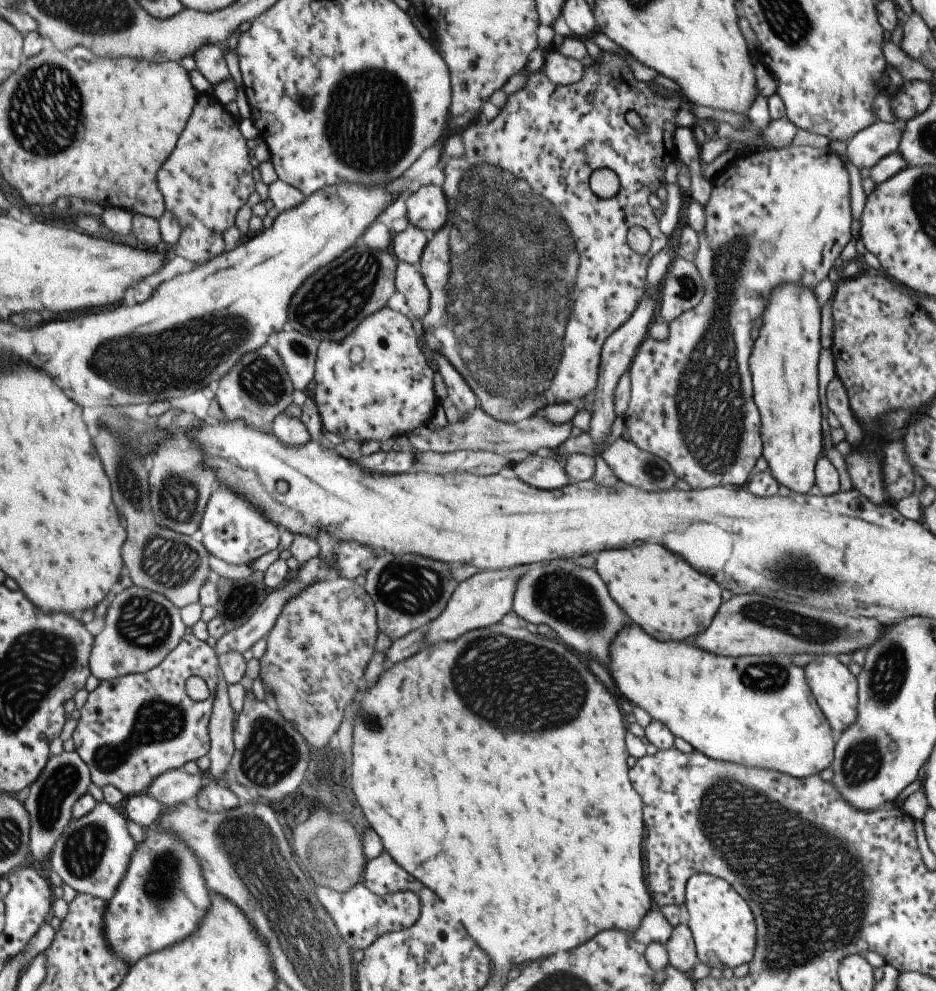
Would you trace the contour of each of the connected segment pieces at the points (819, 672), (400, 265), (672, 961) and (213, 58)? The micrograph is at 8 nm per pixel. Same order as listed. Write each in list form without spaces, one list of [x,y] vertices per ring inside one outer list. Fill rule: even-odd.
[[[815,655],[804,667],[804,679],[817,706],[827,719],[833,733],[847,728],[856,714],[856,677],[833,655]]]
[[[398,261],[394,272],[394,287],[404,296],[409,317],[414,316],[421,320],[427,312],[430,294],[418,267]]]
[[[677,924],[672,927],[669,938],[664,942],[668,963],[677,971],[689,975],[698,961],[694,942],[687,925]]]
[[[216,44],[201,45],[192,52],[192,58],[196,64],[196,70],[211,87],[230,76],[223,60],[221,47]]]

